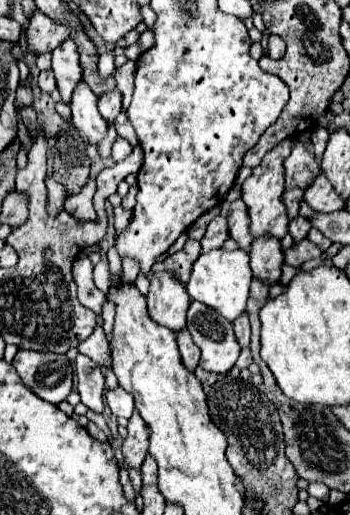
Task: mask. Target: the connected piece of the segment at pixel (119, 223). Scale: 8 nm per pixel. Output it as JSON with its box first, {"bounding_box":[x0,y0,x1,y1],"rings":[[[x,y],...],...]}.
{"bounding_box":[113,206,132,233],"rings":[[[121,206],[116,207],[113,209],[113,215],[115,230],[117,233],[120,233],[128,226],[130,218],[132,218],[132,210],[126,210]]]}

